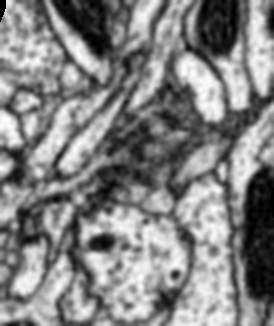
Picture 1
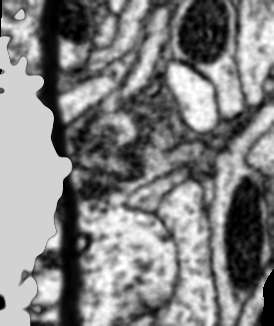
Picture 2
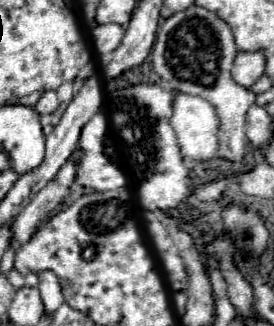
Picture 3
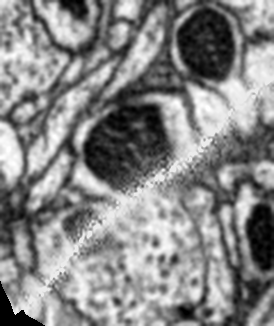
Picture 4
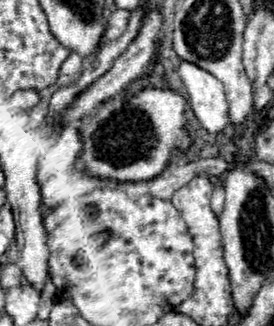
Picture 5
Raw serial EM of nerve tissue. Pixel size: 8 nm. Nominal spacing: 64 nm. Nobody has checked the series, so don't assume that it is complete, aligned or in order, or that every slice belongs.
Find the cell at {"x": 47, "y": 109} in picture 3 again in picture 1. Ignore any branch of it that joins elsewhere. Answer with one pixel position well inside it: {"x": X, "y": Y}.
{"x": 26, "y": 100}

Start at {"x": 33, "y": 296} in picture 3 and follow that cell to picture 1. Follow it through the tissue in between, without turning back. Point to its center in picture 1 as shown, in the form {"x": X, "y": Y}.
{"x": 31, "y": 273}

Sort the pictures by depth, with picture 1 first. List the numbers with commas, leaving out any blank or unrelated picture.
1, 2, 5, 4, 3

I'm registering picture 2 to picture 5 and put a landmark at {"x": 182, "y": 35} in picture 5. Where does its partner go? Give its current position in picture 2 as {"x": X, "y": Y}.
{"x": 175, "y": 41}

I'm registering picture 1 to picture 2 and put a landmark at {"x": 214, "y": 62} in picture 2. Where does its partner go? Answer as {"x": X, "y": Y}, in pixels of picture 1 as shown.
{"x": 224, "y": 62}

